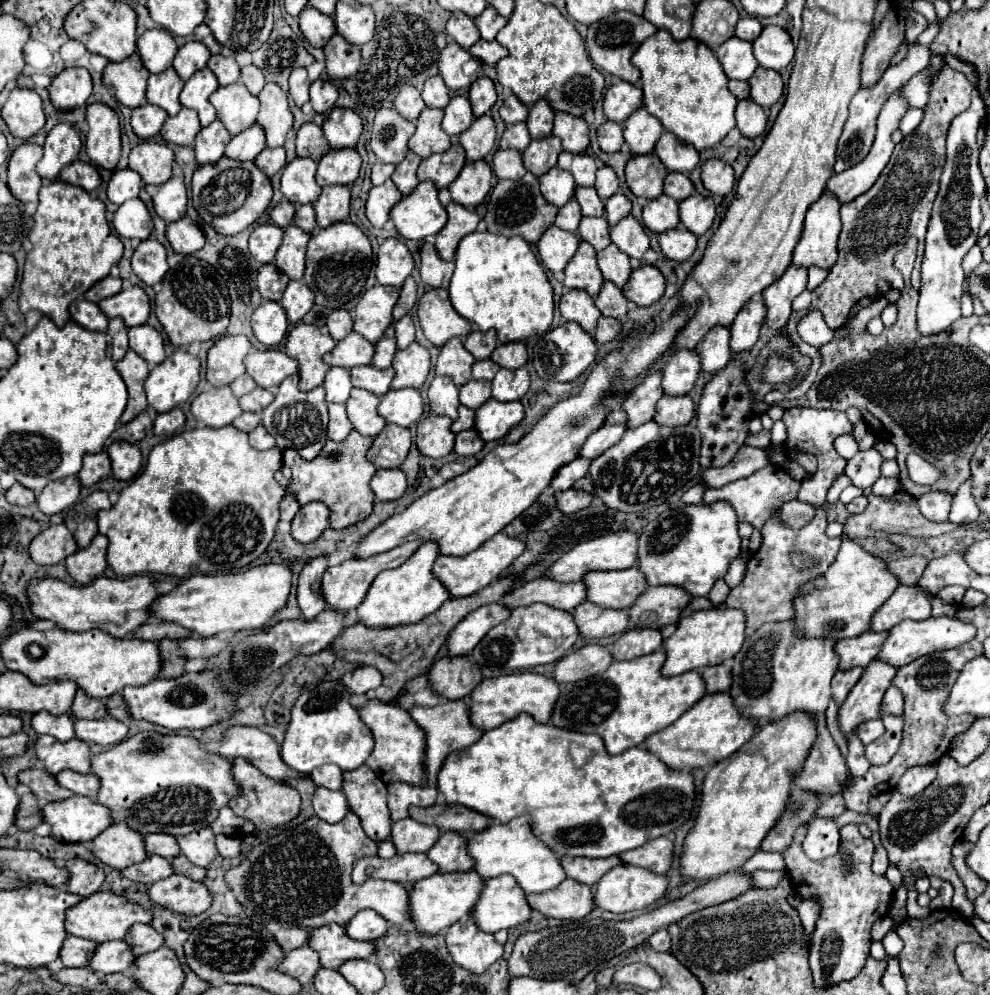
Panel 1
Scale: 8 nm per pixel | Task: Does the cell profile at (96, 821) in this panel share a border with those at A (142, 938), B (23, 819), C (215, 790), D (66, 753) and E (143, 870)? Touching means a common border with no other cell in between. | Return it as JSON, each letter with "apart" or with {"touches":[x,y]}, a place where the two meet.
{"A":"apart","B":{"touches":[41,814]},"C":{"touches":[107,807]},"D":"apart","E":"apart"}

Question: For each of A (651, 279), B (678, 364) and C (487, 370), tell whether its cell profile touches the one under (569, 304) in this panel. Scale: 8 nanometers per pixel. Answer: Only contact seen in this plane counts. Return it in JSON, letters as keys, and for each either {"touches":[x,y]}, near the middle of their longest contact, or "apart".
{"A":"apart","B":"apart","C":"apart"}

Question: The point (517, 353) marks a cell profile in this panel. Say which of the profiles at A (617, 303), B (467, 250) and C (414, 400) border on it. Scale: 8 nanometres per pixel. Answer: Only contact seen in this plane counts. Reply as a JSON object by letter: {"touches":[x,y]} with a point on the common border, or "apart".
{"A":"apart","B":{"touches":[511,341]},"C":"apart"}

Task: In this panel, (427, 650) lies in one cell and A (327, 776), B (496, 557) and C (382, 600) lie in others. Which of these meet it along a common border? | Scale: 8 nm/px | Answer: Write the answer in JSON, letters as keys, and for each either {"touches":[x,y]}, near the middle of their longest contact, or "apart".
{"A":"apart","B":{"touches":[479,590]},"C":{"touches":[404,625]}}

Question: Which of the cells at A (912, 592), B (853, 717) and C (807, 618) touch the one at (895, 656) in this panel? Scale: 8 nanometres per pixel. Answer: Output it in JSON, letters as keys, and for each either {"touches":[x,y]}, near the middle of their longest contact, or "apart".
{"A":{"touches":[909,619]},"B":{"touches":[887,662]},"C":"apart"}

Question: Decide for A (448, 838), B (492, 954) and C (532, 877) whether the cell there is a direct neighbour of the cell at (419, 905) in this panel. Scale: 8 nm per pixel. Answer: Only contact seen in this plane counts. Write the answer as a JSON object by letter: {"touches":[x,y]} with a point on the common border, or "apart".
{"A":{"touches":[454,871]},"B":{"touches":[455,922]},"C":{"touches":[478,874]}}

